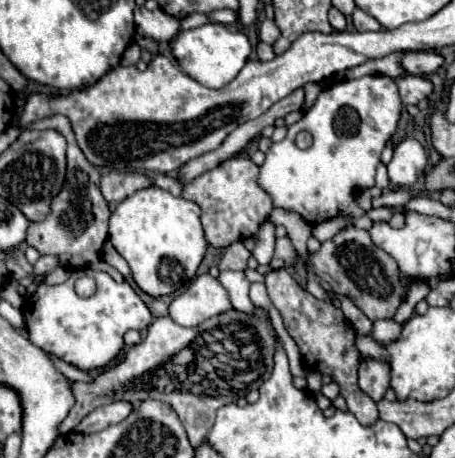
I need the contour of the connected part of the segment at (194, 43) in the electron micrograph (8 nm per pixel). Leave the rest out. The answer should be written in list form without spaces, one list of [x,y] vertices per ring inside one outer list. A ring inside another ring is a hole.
[[[205,23],[195,29],[179,31],[173,45],[171,45],[171,55],[175,59],[175,65],[191,79],[199,81],[201,85],[209,89],[221,89],[229,85],[237,73],[243,69],[247,57],[251,53],[251,43],[249,39],[237,31],[229,31],[221,23]]]

